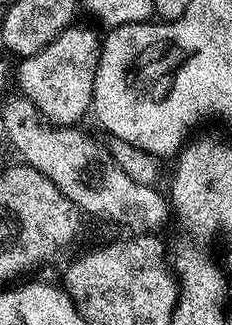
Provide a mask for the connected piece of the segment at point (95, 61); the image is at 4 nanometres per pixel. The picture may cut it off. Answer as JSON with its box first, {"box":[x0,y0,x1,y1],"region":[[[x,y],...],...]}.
{"box":[17,24,101,126],"region":[[[72,24],[62,30],[41,52],[22,59],[17,66],[17,86],[22,93],[30,97],[31,103],[57,126],[75,126],[82,120],[93,106],[93,84],[99,67],[99,52],[101,49],[100,31],[90,30],[87,26]]]}

